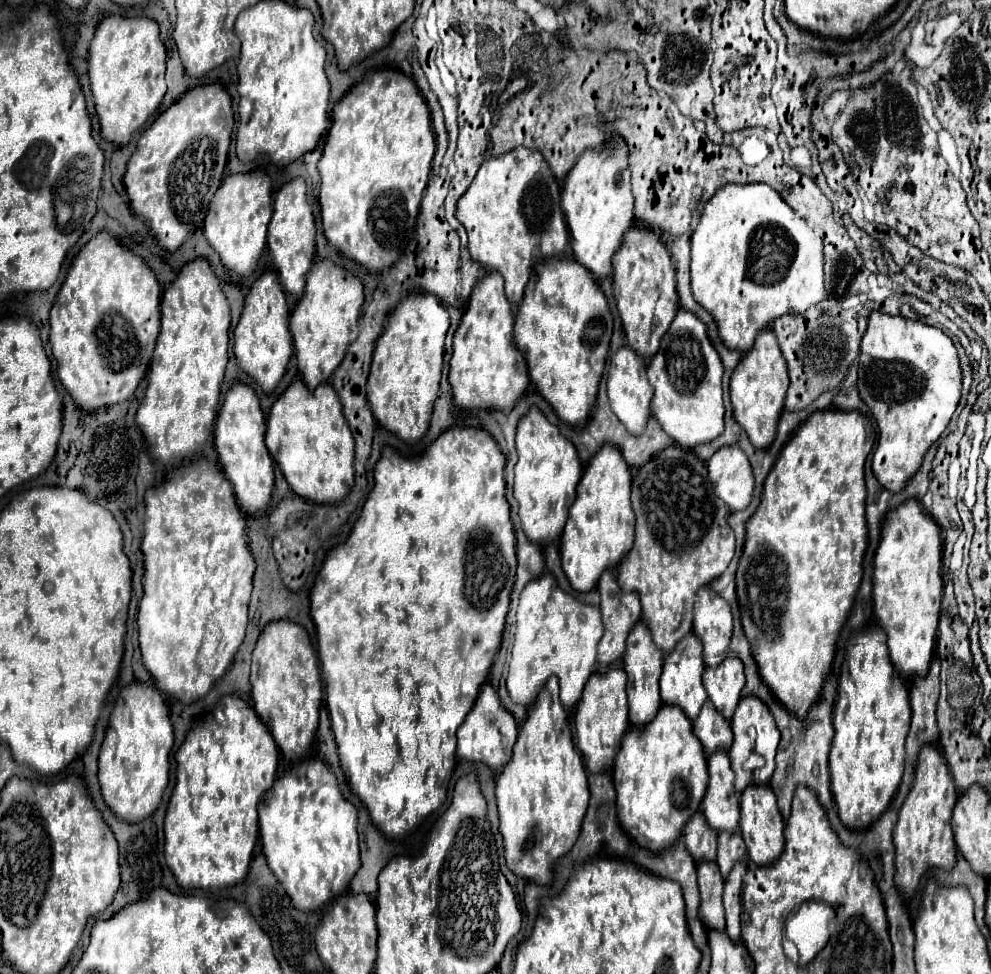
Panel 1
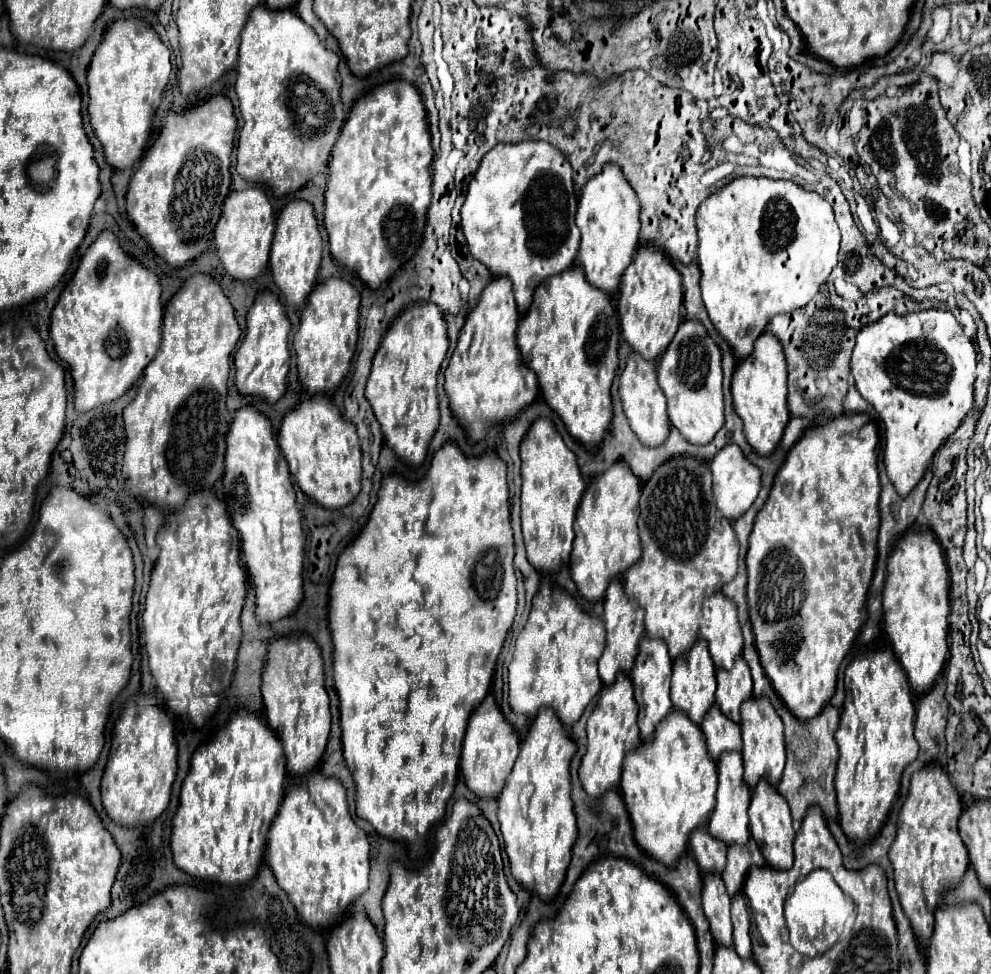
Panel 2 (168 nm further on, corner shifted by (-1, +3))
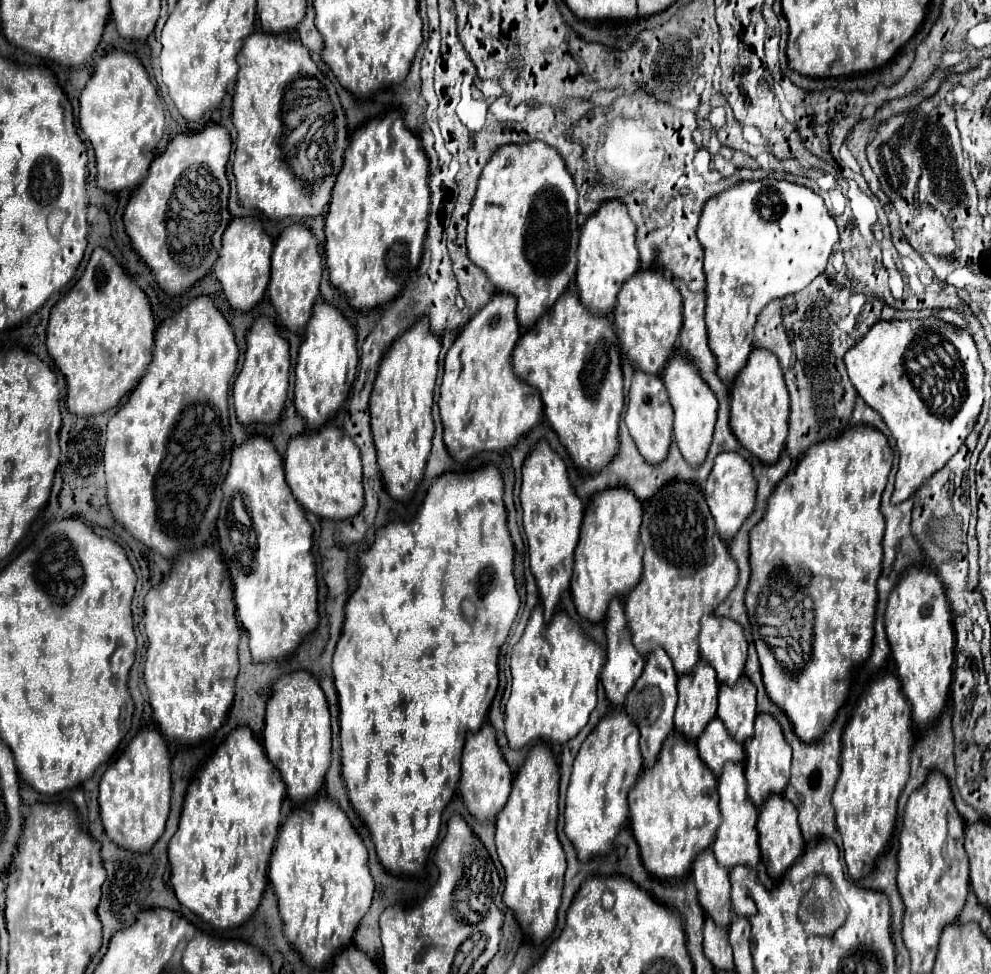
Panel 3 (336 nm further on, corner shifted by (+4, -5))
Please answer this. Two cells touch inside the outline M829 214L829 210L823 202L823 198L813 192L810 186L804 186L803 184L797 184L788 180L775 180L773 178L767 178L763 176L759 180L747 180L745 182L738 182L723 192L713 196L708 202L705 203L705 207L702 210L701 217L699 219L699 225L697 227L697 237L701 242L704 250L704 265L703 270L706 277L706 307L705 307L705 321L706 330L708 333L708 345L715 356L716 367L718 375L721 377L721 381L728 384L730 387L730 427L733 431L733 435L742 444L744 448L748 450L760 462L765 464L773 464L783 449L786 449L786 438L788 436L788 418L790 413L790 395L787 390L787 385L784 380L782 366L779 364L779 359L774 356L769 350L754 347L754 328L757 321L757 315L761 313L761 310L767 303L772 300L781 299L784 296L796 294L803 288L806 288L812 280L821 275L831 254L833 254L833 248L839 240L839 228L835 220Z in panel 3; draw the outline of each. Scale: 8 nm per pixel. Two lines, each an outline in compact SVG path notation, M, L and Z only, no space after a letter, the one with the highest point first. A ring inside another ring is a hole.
M766 176L738 182L705 203L696 234L704 250L707 340L715 356L716 372L728 387L732 387L754 349L754 328L762 308L772 300L803 290L824 272L839 240L839 228L831 216L823 198L810 186Z
M769 350L751 351L745 367L730 387L730 427L733 435L760 462L773 464L786 449L790 395L779 359Z

